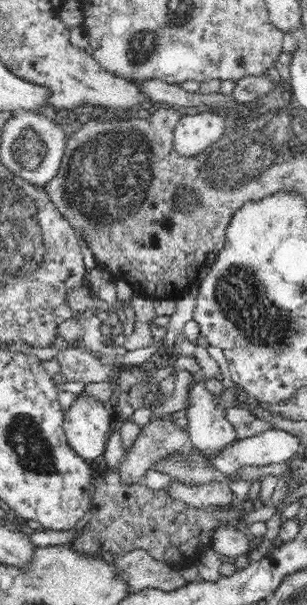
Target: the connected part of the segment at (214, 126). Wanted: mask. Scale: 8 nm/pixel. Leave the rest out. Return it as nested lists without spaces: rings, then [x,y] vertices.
[[[207,110],[198,115],[183,115],[173,127],[173,148],[181,157],[205,153],[229,130],[225,120]]]

